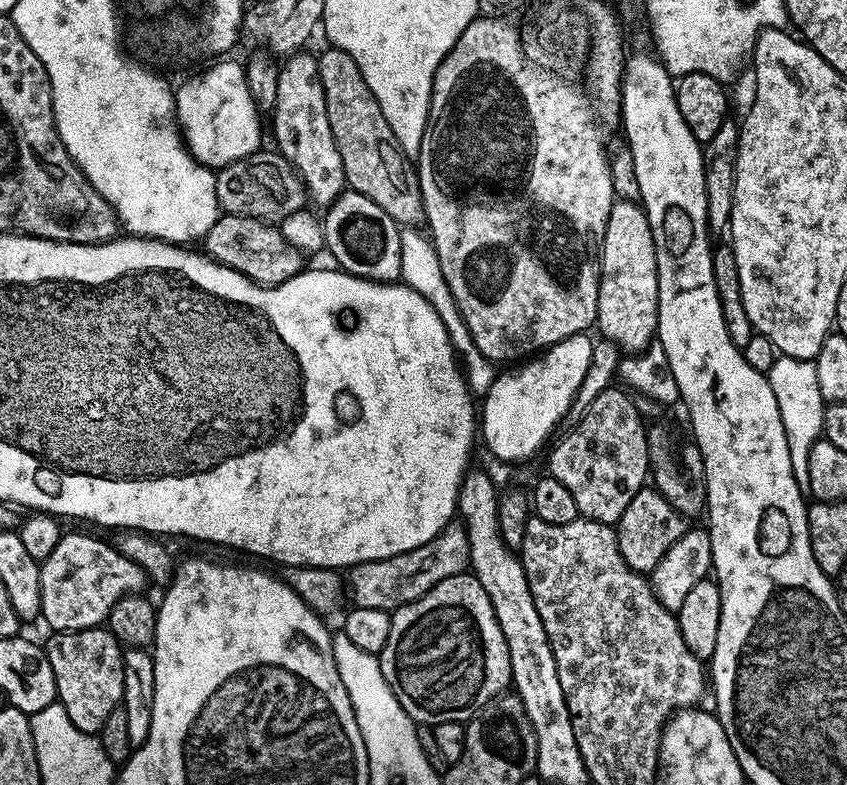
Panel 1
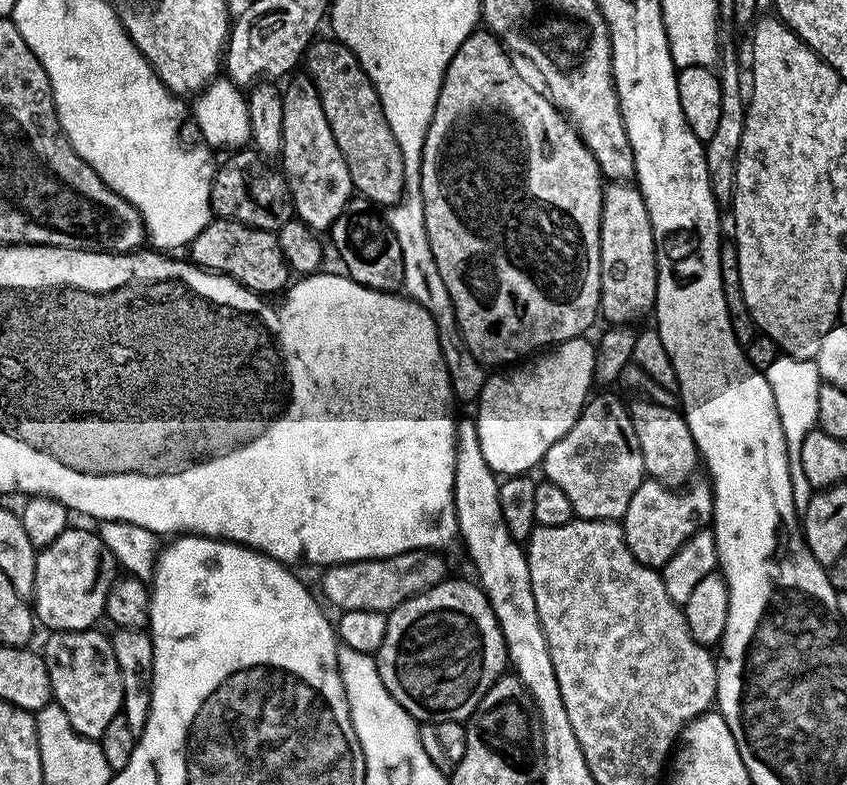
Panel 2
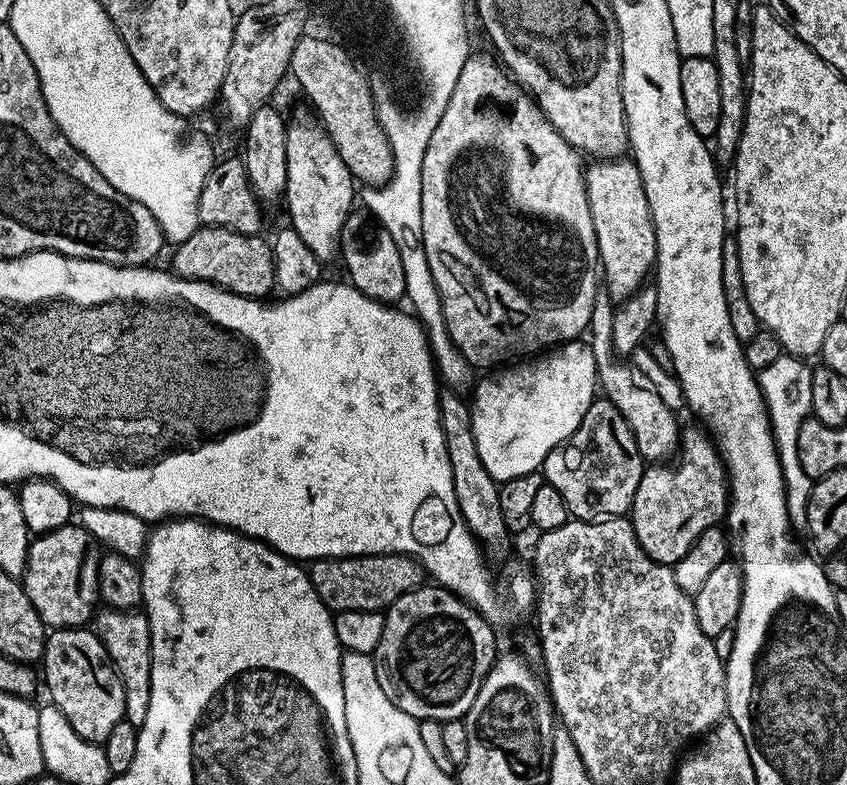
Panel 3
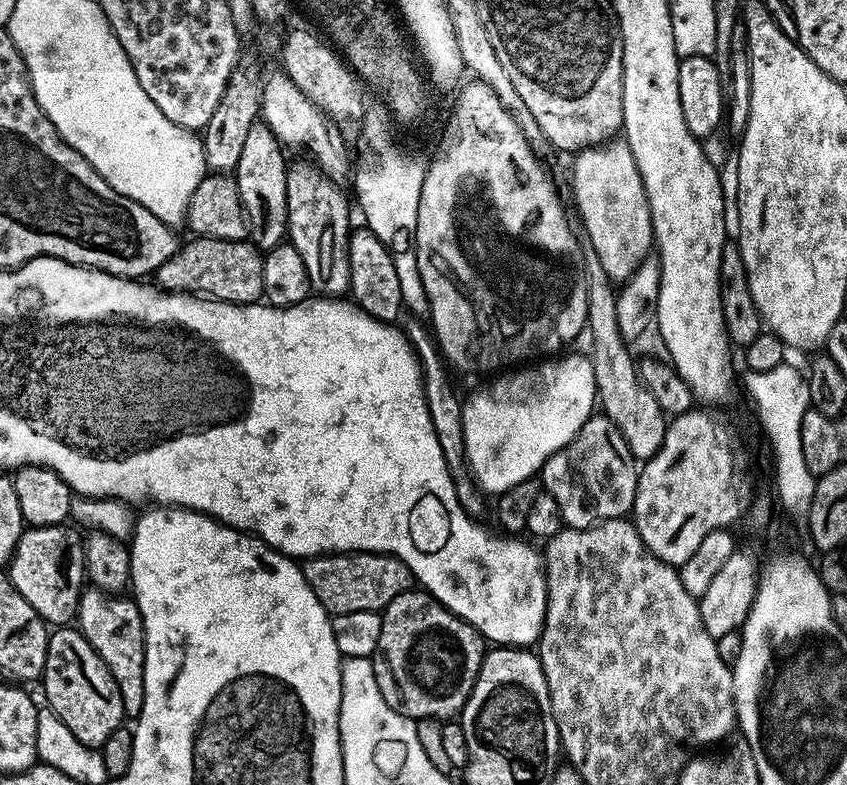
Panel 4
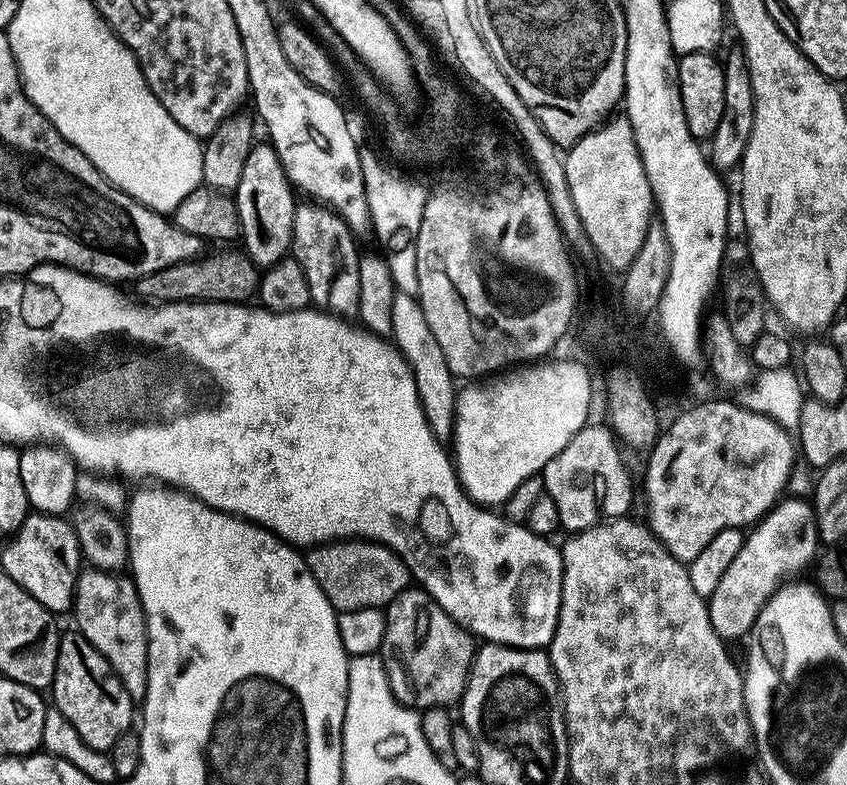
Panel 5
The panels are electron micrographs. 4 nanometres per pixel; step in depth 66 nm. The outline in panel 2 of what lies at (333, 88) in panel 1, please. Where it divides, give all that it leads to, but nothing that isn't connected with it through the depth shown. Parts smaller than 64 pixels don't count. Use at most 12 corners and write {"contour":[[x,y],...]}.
{"contour":[[335,38],[308,45],[353,189],[404,195],[398,142],[358,58]]}

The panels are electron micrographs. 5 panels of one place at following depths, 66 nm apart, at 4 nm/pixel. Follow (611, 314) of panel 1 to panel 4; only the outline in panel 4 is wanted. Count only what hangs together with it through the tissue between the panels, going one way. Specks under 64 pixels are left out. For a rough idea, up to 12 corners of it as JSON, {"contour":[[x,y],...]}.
{"contour":[[613,138],[575,153],[572,196],[609,278],[654,248],[638,162]]}

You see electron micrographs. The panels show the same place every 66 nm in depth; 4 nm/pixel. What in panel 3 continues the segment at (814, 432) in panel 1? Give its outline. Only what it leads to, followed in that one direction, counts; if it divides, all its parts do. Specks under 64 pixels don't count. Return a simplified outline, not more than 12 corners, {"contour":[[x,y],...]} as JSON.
{"contour":[[781,354],[758,374],[788,527],[807,533],[814,483],[798,459],[812,368]]}

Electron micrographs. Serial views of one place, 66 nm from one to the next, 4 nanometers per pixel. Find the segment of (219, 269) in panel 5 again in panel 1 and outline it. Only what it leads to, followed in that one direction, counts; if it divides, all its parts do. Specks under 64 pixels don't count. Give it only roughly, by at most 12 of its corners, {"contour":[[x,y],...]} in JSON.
{"contour":[[221,214],[202,248],[265,288],[306,268],[277,225]]}

